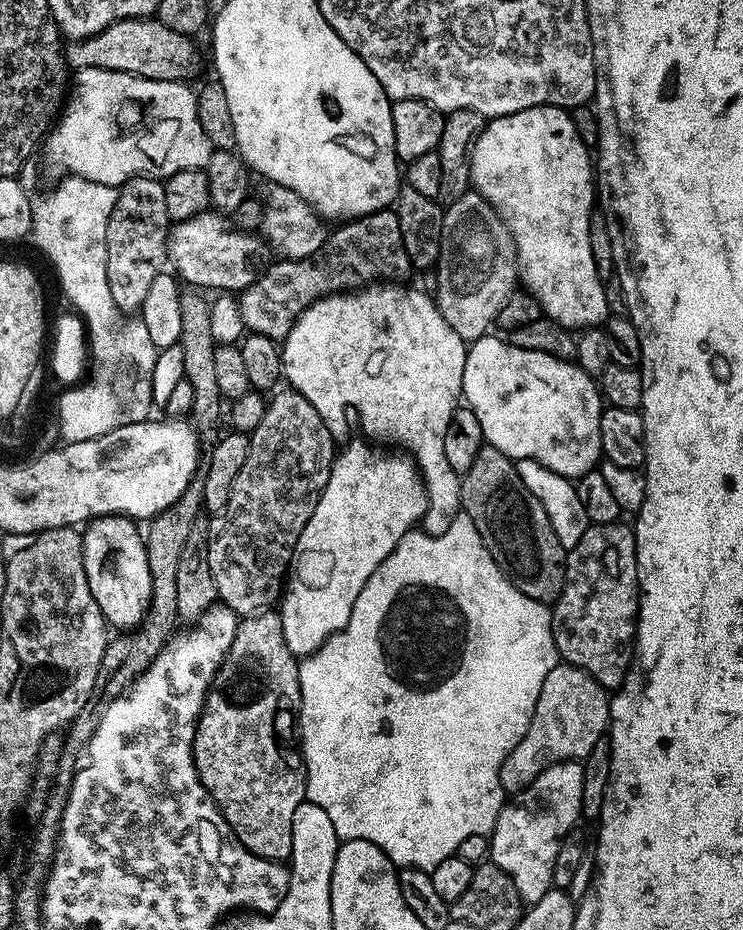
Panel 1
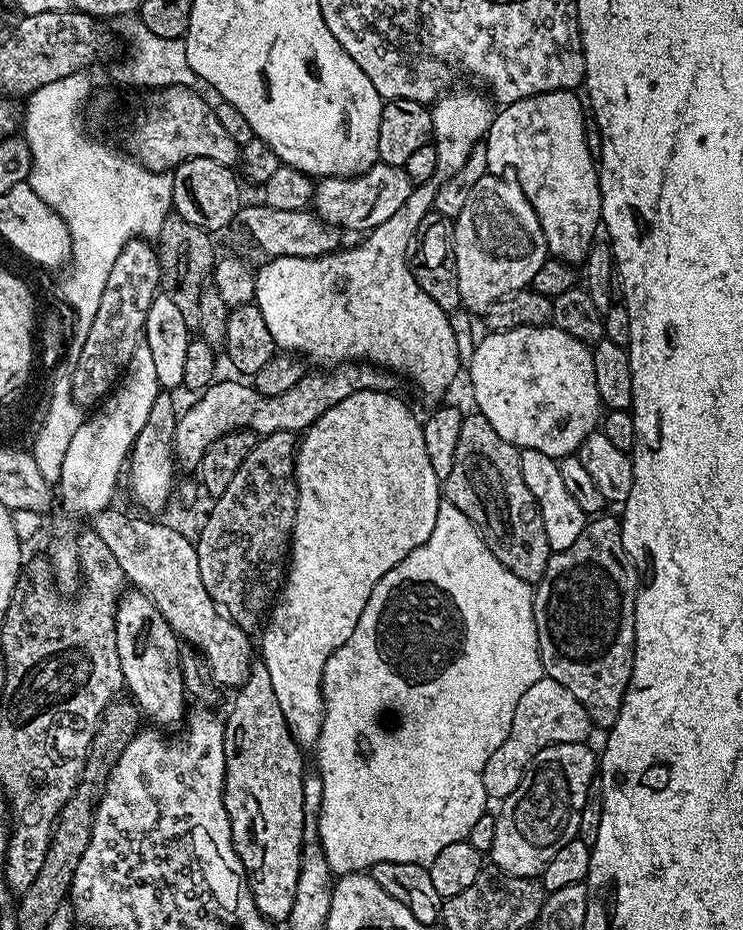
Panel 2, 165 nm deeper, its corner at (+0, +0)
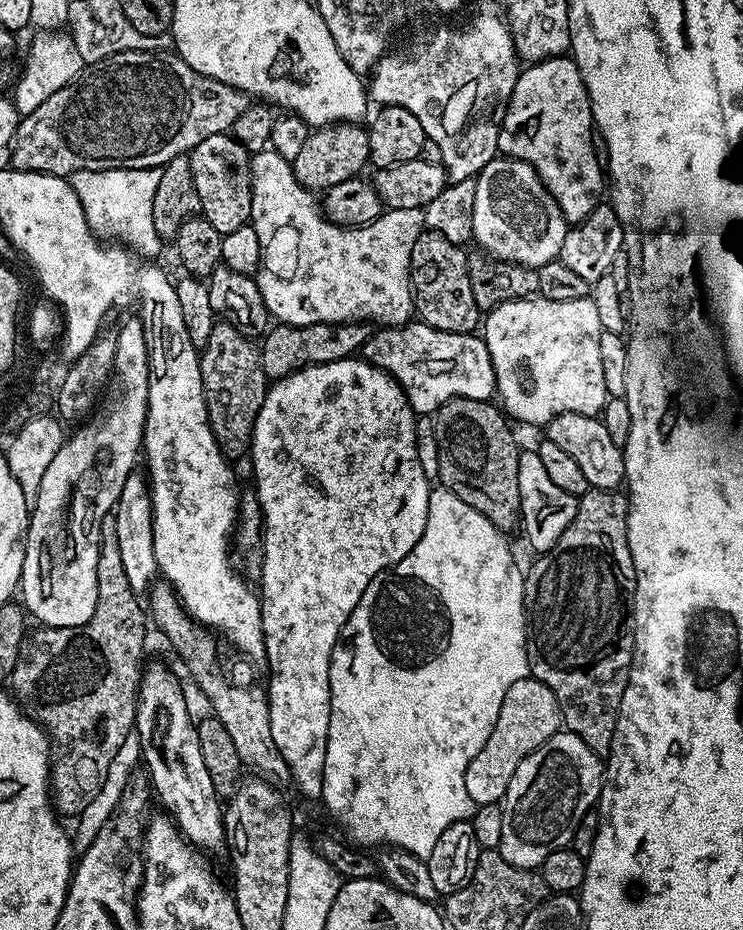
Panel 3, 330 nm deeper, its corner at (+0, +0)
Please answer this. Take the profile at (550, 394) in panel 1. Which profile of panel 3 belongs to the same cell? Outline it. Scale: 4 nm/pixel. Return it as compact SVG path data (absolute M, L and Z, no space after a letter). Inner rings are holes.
M537 294L527 300L502 302L491 309L483 317L482 335L486 350L490 350L490 362L496 375L496 396L503 411L513 421L521 420L524 424L540 426L546 426L563 412L599 417L603 413L604 403L610 398L602 378L599 354L601 331L598 306L594 306L588 296L574 298L570 302L554 302Z

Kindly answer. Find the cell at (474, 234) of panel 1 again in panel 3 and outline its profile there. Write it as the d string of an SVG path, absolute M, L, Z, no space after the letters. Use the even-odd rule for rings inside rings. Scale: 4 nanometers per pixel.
M511 158L491 160L476 177L474 214L472 217L474 218L472 240L481 248L477 248L481 253L487 254L496 262L521 264L534 269L538 269L546 262L559 257L562 242L570 227L568 221L564 219L560 207L554 202L554 198L538 178L534 166L530 166L525 160L513 160Z

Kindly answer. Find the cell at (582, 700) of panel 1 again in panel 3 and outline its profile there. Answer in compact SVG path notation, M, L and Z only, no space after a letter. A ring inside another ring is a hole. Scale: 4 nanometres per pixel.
M531 678L514 682L514 686L506 690L506 698L502 698L502 710L498 710L498 722L494 722L494 730L486 746L482 746L482 750L474 754L470 766L466 766L466 790L470 793L472 801L477 806L500 804L510 786L510 778L514 778L514 770L518 770L518 762L522 762L522 758L538 750L538 746L542 746L554 733L561 731L561 728L562 717L558 698L554 698L554 694L545 684Z

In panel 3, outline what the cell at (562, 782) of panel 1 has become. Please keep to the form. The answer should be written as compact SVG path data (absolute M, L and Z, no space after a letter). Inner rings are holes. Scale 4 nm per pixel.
M567 730L554 733L547 742L538 746L538 750L518 762L518 770L514 770L514 778L510 778L510 786L502 801L502 842L498 849L502 858L519 868L536 870L547 856L554 854L554 850L569 847L574 830L578 830L584 815L597 807L605 779L606 768L601 757L590 750L578 734Z

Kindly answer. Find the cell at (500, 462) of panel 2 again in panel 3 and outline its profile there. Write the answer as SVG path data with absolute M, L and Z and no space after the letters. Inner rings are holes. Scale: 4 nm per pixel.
M454 398L446 402L434 413L432 420L438 442L439 483L458 494L466 506L482 514L485 521L496 528L512 528L520 524L518 458L521 449L516 448L511 426L495 403L470 398Z

